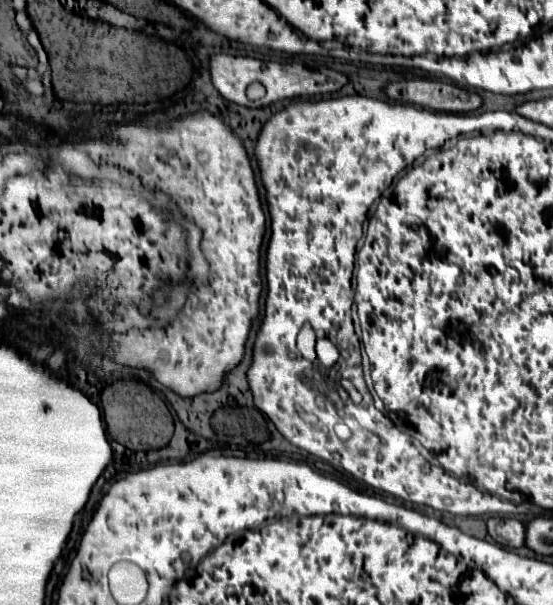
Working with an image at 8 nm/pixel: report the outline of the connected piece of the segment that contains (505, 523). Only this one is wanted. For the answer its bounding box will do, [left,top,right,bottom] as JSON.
[487,516,525,548]

